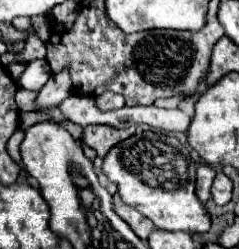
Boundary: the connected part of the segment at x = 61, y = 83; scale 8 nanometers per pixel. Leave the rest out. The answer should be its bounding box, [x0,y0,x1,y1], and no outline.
[36,70,72,110]

